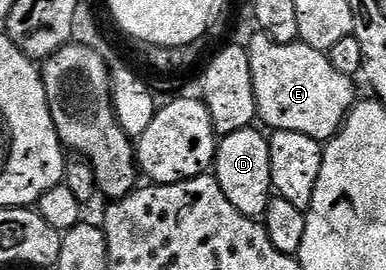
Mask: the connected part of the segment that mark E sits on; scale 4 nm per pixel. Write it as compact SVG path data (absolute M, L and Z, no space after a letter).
M257 34L257 37L247 44L247 51L253 94L260 123L265 123L269 130L307 134L318 142L332 140L355 102L355 97L353 97L354 81L350 77L339 74L339 70L335 70L329 64L326 53L300 42L274 44L268 36Z

